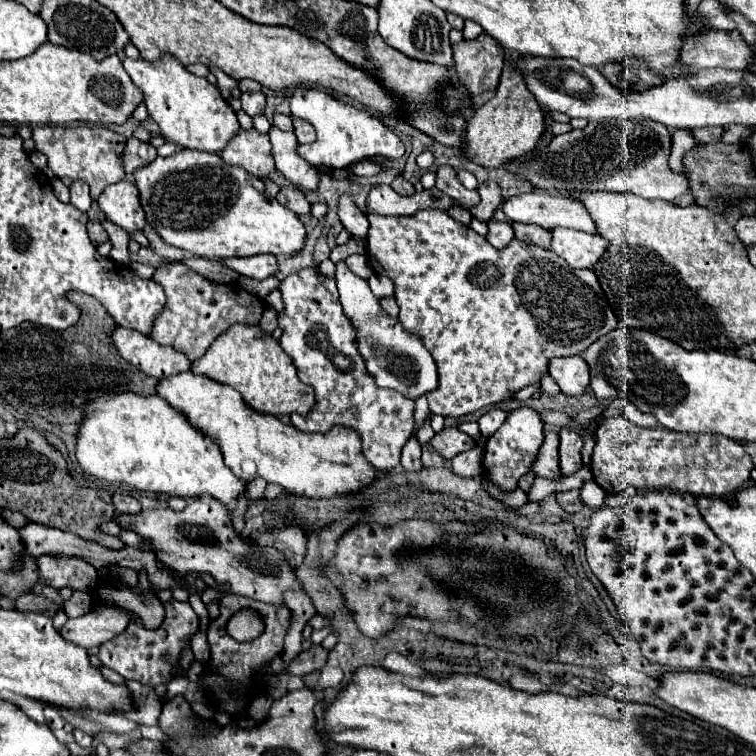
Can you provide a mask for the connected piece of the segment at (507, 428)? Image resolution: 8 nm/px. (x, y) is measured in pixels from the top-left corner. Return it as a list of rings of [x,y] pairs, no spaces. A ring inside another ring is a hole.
[[[522,407],[512,411],[504,425],[486,439],[484,445],[484,457],[482,457],[482,465],[484,465],[484,477],[496,485],[500,491],[514,491],[518,489],[518,479],[522,475],[526,475],[528,471],[532,471],[534,459],[542,447],[544,441],[544,431],[542,431],[542,419],[538,415],[538,411],[530,409],[530,407]]]

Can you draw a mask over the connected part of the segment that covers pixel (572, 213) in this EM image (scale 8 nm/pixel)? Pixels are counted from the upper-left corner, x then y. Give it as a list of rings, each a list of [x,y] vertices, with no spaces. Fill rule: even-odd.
[[[524,193],[502,203],[502,211],[510,221],[540,225],[544,229],[568,227],[576,231],[596,233],[594,221],[582,203],[562,193]]]

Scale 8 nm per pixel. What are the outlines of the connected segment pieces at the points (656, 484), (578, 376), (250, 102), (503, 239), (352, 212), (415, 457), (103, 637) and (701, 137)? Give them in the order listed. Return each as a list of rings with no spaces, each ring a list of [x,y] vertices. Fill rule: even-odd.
[[[624,415],[620,417],[604,417],[596,429],[596,445],[592,453],[592,475],[594,481],[607,493],[623,493],[633,497],[637,493],[649,491],[678,491],[678,493],[690,493],[694,497],[720,497],[730,499],[750,477],[752,459],[744,451],[744,447],[728,439],[726,435],[688,435],[688,433],[674,433],[664,427],[656,429],[644,429],[634,423],[630,423]]]
[[[580,355],[556,357],[550,361],[550,375],[558,383],[560,391],[568,397],[580,397],[586,393],[590,375],[588,365]]]
[[[242,93],[240,101],[242,101],[242,109],[250,117],[264,115],[264,111],[266,111],[266,97],[264,97],[264,93]]]
[[[488,221],[488,227],[490,227],[490,231],[488,231],[488,235],[486,235],[486,239],[490,241],[490,245],[494,245],[496,249],[504,249],[504,247],[508,247],[508,243],[514,239],[514,231],[512,231],[512,227],[510,227],[510,223],[506,223],[506,221]]]
[[[342,195],[340,199],[340,221],[342,225],[350,231],[352,237],[358,237],[358,239],[366,239],[368,231],[370,231],[370,223],[368,223],[368,217],[354,207],[352,203],[352,197],[350,195]]]
[[[416,435],[408,437],[404,449],[402,449],[402,469],[404,471],[418,471],[422,467],[420,463],[420,443],[416,439]]]
[[[102,607],[96,613],[86,613],[82,617],[70,619],[66,627],[60,629],[60,633],[68,643],[90,649],[122,633],[128,621],[130,621],[130,615],[126,615],[124,611]]]
[[[706,127],[706,129],[694,129],[694,137],[698,143],[714,143],[720,141],[722,127]]]

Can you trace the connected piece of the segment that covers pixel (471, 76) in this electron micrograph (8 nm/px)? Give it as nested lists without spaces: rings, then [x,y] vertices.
[[[480,33],[476,39],[464,39],[454,45],[454,61],[460,83],[476,97],[498,87],[506,59],[496,39]]]

